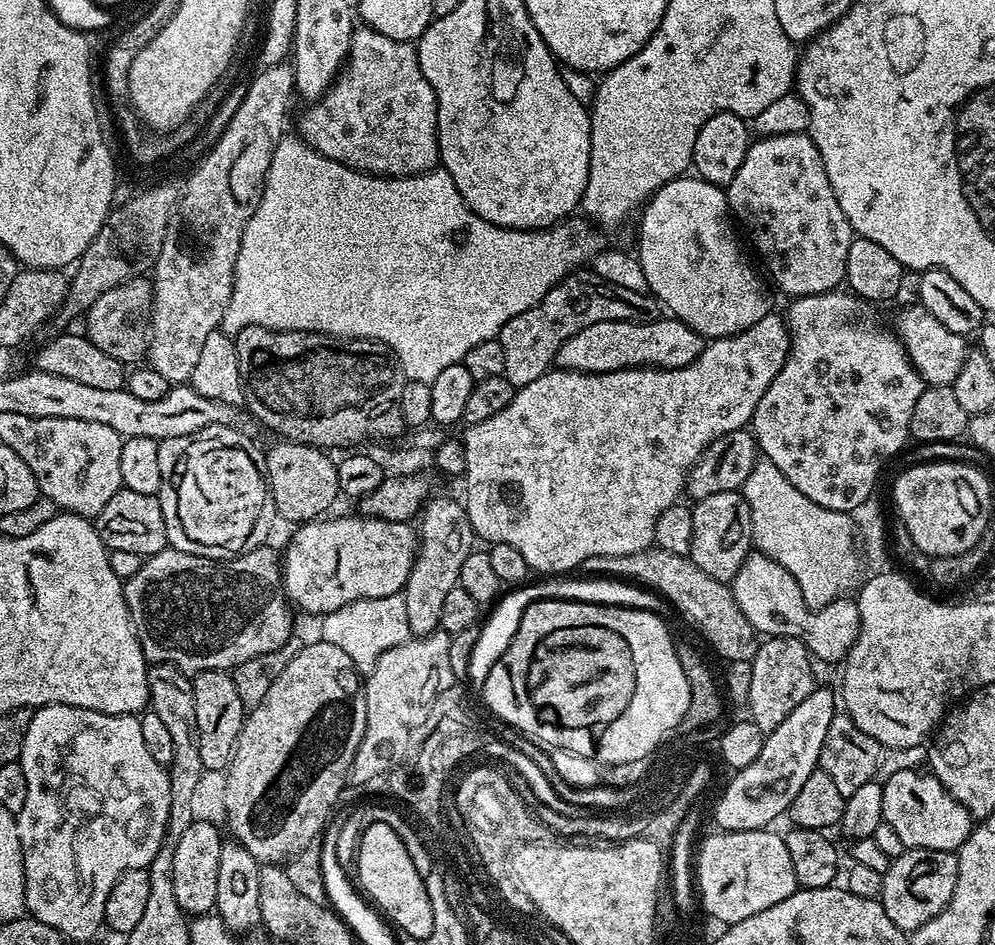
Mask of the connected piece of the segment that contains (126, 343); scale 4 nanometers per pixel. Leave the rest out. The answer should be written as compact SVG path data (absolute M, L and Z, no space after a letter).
M137 278L106 290L106 294L98 297L86 313L88 339L98 346L98 350L106 350L110 358L118 358L118 362L125 366L139 365L148 355L152 299L153 281L148 278Z

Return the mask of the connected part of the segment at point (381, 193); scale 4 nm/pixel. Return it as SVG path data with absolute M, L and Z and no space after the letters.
M299 135L284 136L275 141L275 148L270 158L269 172L265 176L264 193L260 205L245 224L238 250L236 269L233 276L233 294L225 310L222 328L229 334L235 334L246 326L275 328L278 332L321 332L323 336L339 336L346 340L375 340L392 350L399 371L407 379L431 384L446 366L454 366L463 361L466 350L478 346L478 342L495 340L500 335L502 326L510 318L530 310L560 280L593 259L596 240L586 229L576 229L572 222L553 224L551 228L538 228L531 232L521 228L503 228L486 222L470 210L470 206L458 194L454 178L448 171L437 166L431 172L422 172L418 176L393 176L385 178L369 174L363 170L349 168L326 158L321 152L315 152L304 143Z

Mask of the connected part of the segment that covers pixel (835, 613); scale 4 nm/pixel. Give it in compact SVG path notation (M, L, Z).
M758 550L749 553L730 582L730 587L742 614L756 633L765 637L797 637L817 661L843 661L860 632L860 607L857 601L840 597L820 611L809 609L794 576Z

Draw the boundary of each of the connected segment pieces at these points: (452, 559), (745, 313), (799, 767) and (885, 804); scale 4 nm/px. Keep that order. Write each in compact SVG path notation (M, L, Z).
M436 496L425 500L418 513L418 547L416 561L404 583L402 593L406 602L406 622L410 622L412 636L429 636L440 628L442 605L446 594L460 582L462 562L474 551L478 537L472 530L468 508L448 496Z
M685 174L653 192L639 216L638 259L649 282L648 292L667 311L669 308L675 319L705 338L720 340L769 315L768 292L740 249L740 240L732 229L728 197L721 185Z
M813 687L812 692L806 694L806 698L802 698L802 702L798 702L798 706L794 706L794 710L790 710L790 714L786 714L783 722L773 732L765 735L764 745L758 758L754 759L750 766L737 771L733 775L736 777L725 786L724 793L721 794L720 801L716 804L715 827L726 832L749 832L755 828L764 830L775 825L772 823L779 816L783 817L787 813L790 802L794 802L798 790L802 790L802 785L806 783L806 778L810 778L810 774L817 771L820 755L825 748L826 730L830 730L830 722L837 719L837 716L837 693L835 696L828 688Z
M904 768L883 781L882 794L883 823L894 826L898 838L902 838L905 849L925 848L956 852L972 833L974 818L952 797L931 774L923 776L912 768Z

